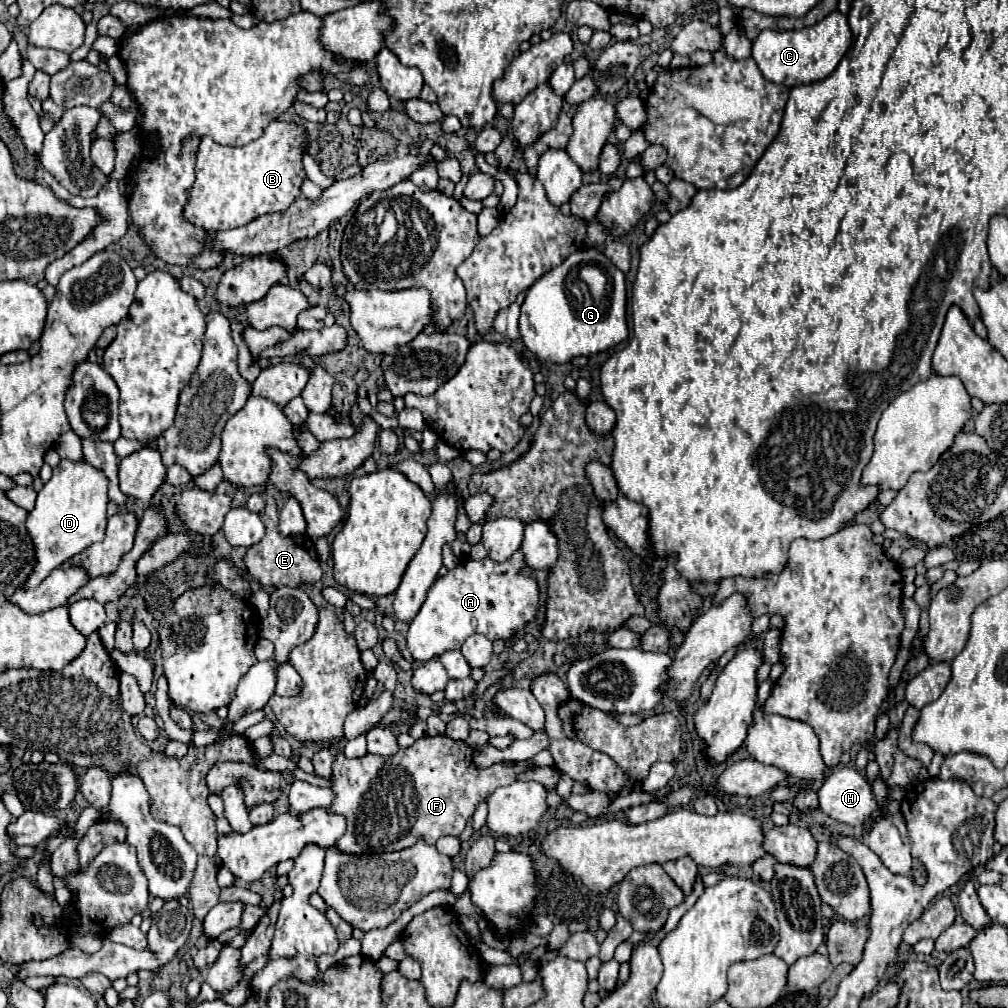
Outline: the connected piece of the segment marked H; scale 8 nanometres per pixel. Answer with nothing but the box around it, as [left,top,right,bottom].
[817,767,877,827]

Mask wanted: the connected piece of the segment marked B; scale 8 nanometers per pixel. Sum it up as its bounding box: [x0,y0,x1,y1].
[185,121,305,231]

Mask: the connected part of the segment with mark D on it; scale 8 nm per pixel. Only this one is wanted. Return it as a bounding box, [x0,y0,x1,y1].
[23,459,109,587]

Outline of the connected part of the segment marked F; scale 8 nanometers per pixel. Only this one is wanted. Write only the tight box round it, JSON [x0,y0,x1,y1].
[329,735,527,855]

